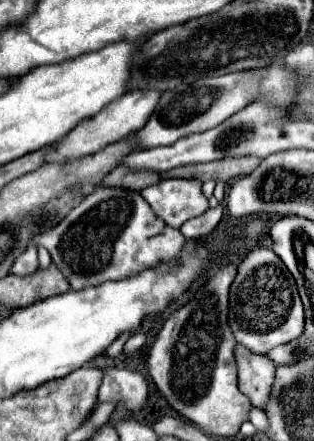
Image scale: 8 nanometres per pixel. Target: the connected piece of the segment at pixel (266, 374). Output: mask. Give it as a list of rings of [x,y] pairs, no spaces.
[[[243,345],[235,347],[235,361],[239,367],[239,389],[251,399],[251,405],[263,409],[275,379],[275,365],[267,355],[257,355]]]

